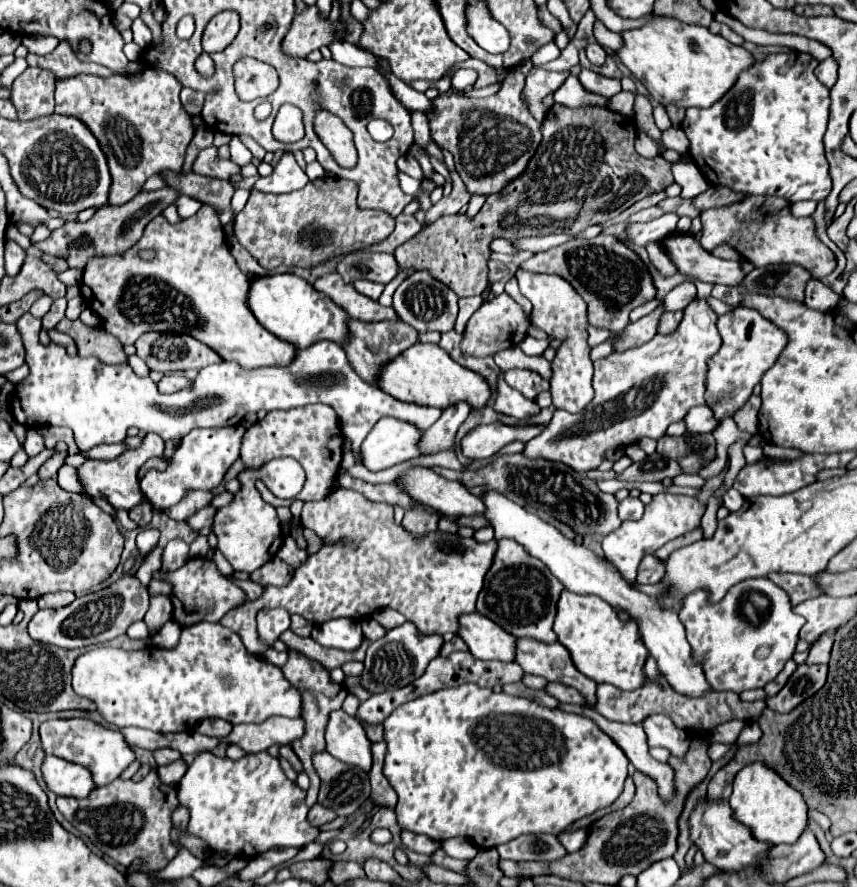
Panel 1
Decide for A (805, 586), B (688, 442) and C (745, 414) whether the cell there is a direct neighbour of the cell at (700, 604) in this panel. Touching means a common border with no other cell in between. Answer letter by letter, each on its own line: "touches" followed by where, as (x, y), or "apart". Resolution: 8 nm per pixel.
A: touches (781, 589)
B: apart
C: apart

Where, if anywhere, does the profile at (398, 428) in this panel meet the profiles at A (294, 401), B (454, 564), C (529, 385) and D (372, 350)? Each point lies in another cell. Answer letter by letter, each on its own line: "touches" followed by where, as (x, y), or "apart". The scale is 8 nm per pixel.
A: touches (384, 417)
B: apart
C: apart
D: apart

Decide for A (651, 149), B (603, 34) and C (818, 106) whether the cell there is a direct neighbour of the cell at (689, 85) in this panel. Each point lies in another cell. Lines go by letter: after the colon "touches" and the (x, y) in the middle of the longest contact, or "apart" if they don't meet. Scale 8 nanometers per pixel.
A: apart
B: touches (622, 41)
C: touches (726, 93)

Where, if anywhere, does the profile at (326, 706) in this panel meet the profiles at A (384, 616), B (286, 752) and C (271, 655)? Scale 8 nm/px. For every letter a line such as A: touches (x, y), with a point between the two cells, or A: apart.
A: apart
B: touches (297, 757)
C: touches (286, 660)

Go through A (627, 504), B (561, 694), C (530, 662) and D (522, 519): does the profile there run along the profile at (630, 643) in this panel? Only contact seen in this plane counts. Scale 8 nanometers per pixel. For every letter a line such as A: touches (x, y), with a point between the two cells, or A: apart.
A: apart
B: apart
C: touches (574, 665)
D: touches (589, 594)

